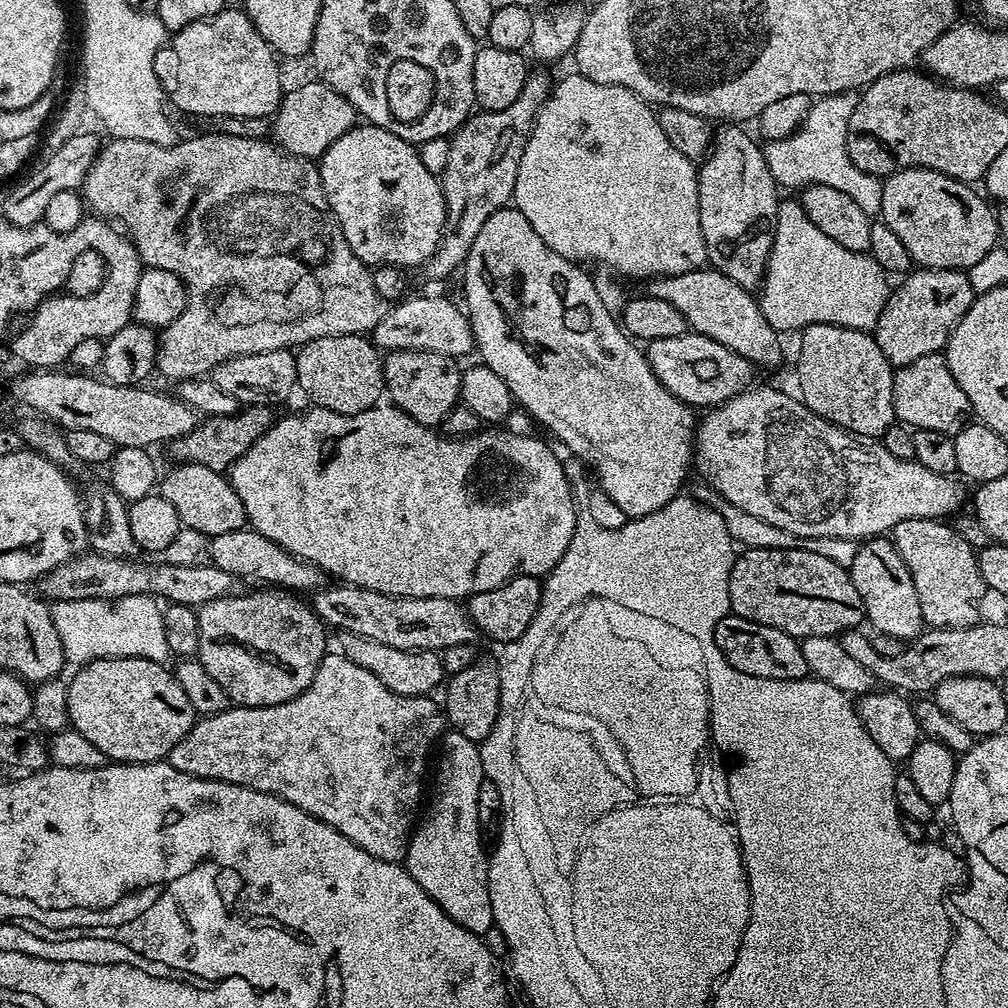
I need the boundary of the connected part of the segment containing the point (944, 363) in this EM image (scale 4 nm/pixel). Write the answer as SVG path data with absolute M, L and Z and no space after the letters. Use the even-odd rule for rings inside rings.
M938 352L926 354L926 358L917 358L909 364L899 365L892 377L892 393L896 420L913 430L938 430L955 437L957 432L968 425L973 415L972 403L970 398L966 398L966 390L962 390L962 386L950 372L948 361Z

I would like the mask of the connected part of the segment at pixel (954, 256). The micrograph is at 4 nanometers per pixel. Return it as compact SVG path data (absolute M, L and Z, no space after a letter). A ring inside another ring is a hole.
M901 168L898 172L893 172L891 176L883 181L882 206L879 215L898 238L902 238L902 243L906 245L906 250L910 250L910 258L913 265L922 268L959 268L967 270L974 266L984 257L990 254L992 248L997 247L1000 240L1000 225L997 213L992 212L993 205L989 203L983 195L979 196L975 192L971 183L955 180L938 170L929 168Z

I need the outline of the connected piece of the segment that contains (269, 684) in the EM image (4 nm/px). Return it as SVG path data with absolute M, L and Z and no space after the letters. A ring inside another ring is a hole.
M288 590L256 591L260 592L248 592L245 596L223 596L203 605L198 612L200 638L204 641L198 651L200 664L206 666L206 674L210 674L210 678L214 678L214 682L218 682L222 690L226 690L229 701L241 708L265 708L290 702L295 696L302 694L306 686L310 686L316 667L326 654L326 625L316 617L311 603L304 601L303 604L299 595Z

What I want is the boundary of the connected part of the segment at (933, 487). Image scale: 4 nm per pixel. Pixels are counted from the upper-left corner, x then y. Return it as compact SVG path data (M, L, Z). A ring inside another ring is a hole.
M749 386L724 404L705 411L694 433L695 467L700 467L720 500L738 506L738 510L754 518L790 530L790 534L804 540L846 538L857 542L883 537L903 520L938 520L964 508L964 492L952 476L934 474L934 470L926 470L915 460L894 458L883 443L853 436L812 412L795 395L787 396L776 388L756 387Z

